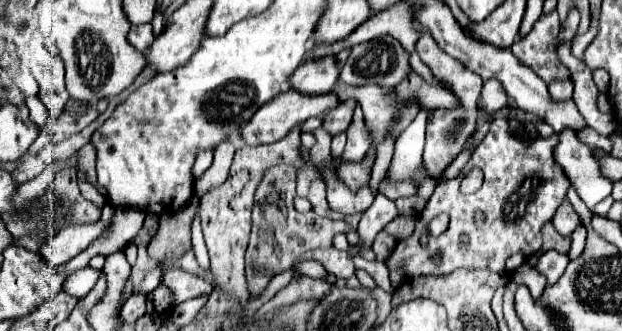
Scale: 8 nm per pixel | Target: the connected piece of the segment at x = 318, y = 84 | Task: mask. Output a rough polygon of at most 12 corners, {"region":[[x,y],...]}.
{"region":[[335,58],[303,62],[289,86],[305,96],[329,94],[339,80]]}

